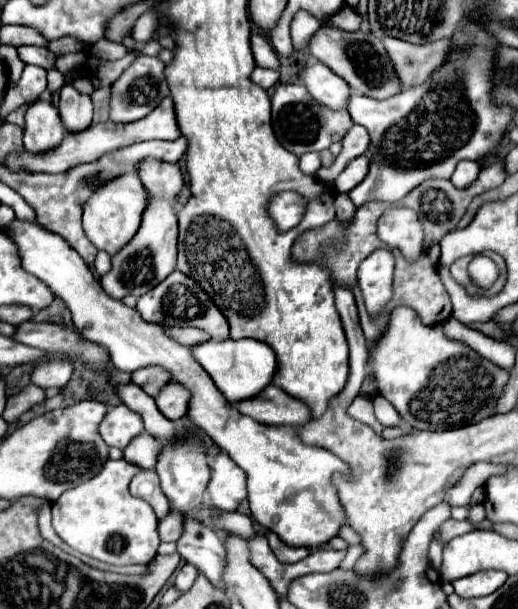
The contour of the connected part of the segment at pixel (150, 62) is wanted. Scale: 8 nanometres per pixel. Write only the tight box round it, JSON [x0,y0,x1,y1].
[110,55,168,123]

